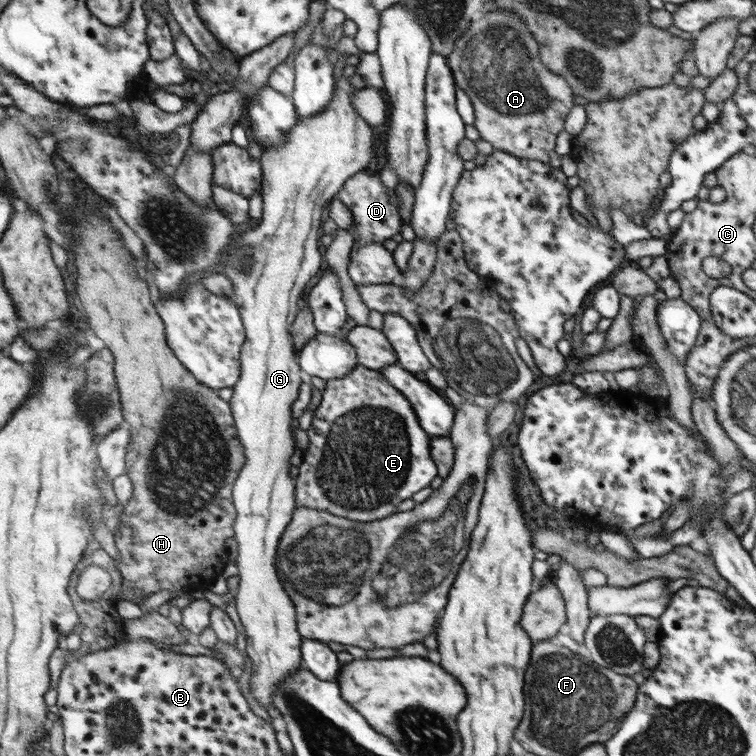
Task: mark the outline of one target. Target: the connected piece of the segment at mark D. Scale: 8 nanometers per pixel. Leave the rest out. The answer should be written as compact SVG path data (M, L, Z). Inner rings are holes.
M368 168L362 170L360 174L354 174L349 181L346 181L345 188L338 193L337 199L353 211L356 219L349 230L354 238L353 248L368 246L372 242L386 242L388 238L400 234L402 218L398 212L396 193L392 194L388 188L384 188L378 174L372 174Z

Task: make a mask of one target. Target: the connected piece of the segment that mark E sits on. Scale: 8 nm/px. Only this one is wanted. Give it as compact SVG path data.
M360 362L353 372L325 383L322 400L304 435L309 443L296 476L297 507L315 508L348 520L370 523L370 520L394 514L394 508L398 508L402 500L412 498L438 476L431 454L431 436L421 426L413 404L382 372L362 366Z

